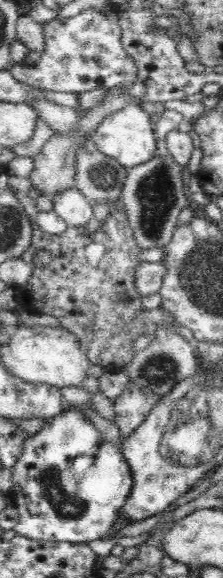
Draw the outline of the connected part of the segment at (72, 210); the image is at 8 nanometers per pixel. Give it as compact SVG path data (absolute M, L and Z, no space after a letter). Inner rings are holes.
M76 186L63 190L61 194L53 196L54 211L68 224L68 226L86 226L93 218L91 203L79 192Z

